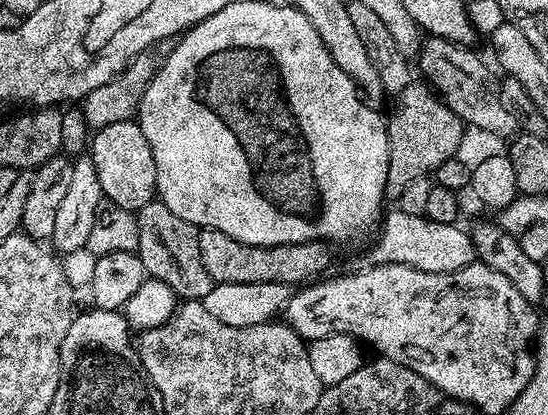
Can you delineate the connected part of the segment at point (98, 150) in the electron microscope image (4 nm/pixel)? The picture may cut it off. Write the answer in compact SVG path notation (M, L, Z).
M133 119L112 122L110 126L97 129L89 141L88 155L95 163L100 190L105 199L135 214L156 199L156 158L152 158L152 146L148 146L144 130L140 130Z

